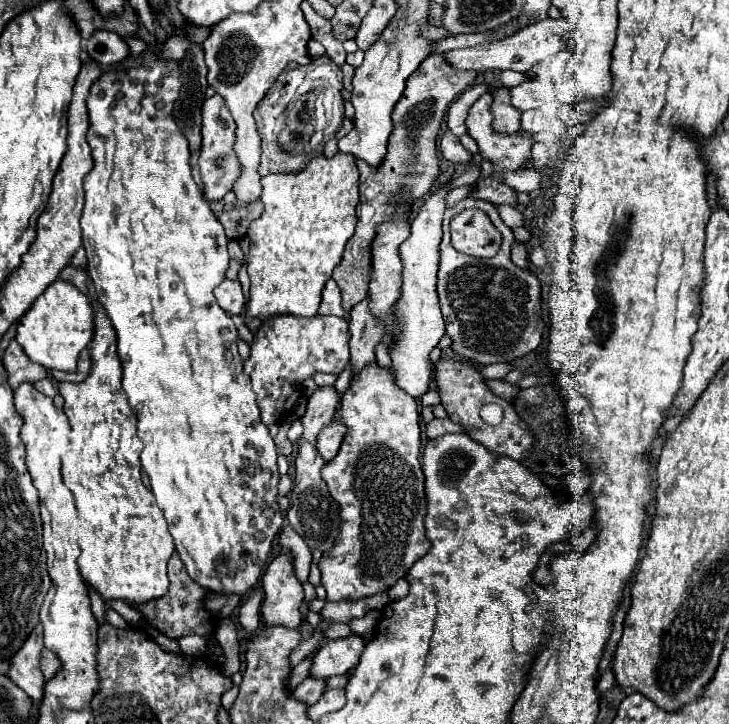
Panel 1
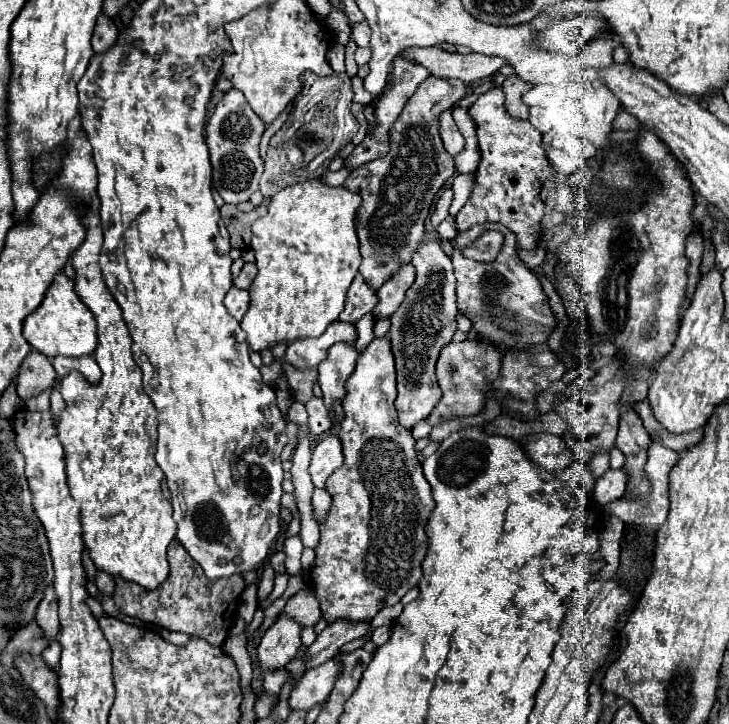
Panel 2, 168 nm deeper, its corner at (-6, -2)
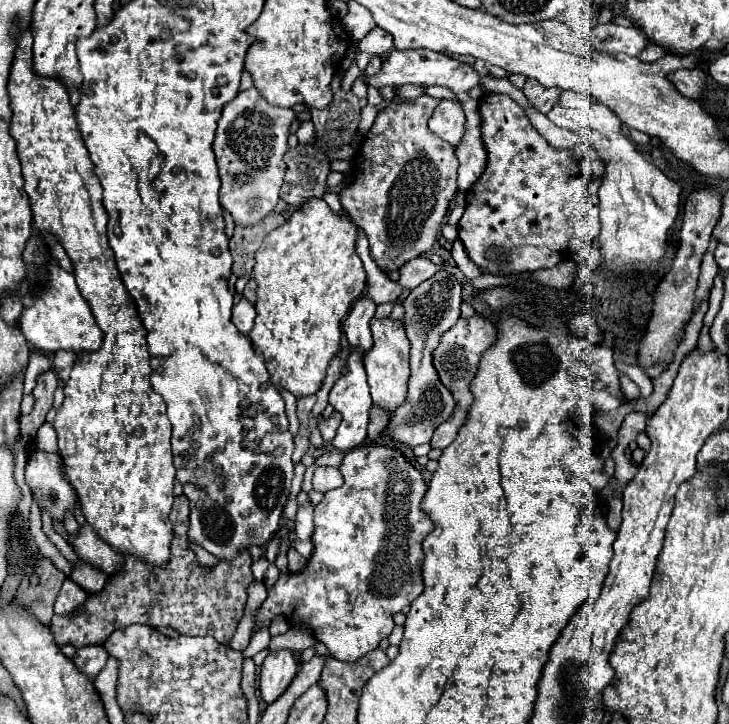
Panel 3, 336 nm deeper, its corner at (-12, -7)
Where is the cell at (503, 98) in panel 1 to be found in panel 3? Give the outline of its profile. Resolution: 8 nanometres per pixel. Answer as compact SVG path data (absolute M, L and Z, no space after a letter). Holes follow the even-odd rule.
M526 80L522 92L528 96L528 100L530 100L540 112L548 114L548 112L556 106L562 90L560 90L560 88L542 88L540 82L536 82L536 80Z

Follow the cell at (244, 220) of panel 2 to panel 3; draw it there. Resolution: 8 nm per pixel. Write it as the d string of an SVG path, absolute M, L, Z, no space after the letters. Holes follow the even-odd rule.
M270 214L260 224L252 226L252 228L238 228L236 226L234 236L230 240L230 252L232 252L232 258L234 258L232 272L238 278L252 274L254 254L260 248L264 236L270 234L274 228L278 228L284 222L286 222L286 218L282 214Z

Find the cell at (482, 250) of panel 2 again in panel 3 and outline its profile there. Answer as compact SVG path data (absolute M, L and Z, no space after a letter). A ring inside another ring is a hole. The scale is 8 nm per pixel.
M484 94L480 98L480 118L482 118L482 140L488 152L486 168L478 182L466 192L466 212L460 220L460 240L464 242L470 260L476 266L486 268L490 274L518 274L524 270L552 268L568 256L570 238L596 238L596 208L586 208L586 194L592 174L584 170L584 164L574 160L572 150L552 148L542 134L530 124L524 108L520 108L506 94ZM488 248L498 250L504 262L492 262L484 256Z

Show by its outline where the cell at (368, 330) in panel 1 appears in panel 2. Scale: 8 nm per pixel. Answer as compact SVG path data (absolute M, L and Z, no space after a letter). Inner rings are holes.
M406 265L402 267L402 271L394 273L380 289L378 289L378 303L372 309L372 317L376 321L380 319L390 319L396 309L400 307L400 303L404 301L404 293L408 291L408 287L414 283L414 267Z

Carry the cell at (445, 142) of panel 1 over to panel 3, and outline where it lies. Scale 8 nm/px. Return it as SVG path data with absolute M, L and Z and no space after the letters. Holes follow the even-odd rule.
M442 98L440 104L436 106L434 114L430 116L428 126L438 138L442 138L454 146L454 144L460 144L460 140L464 136L464 122L466 122L466 118L464 118L464 110L462 110L460 102Z

